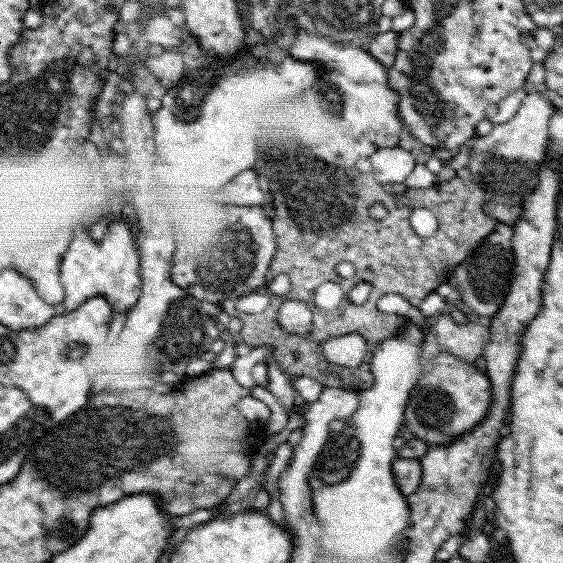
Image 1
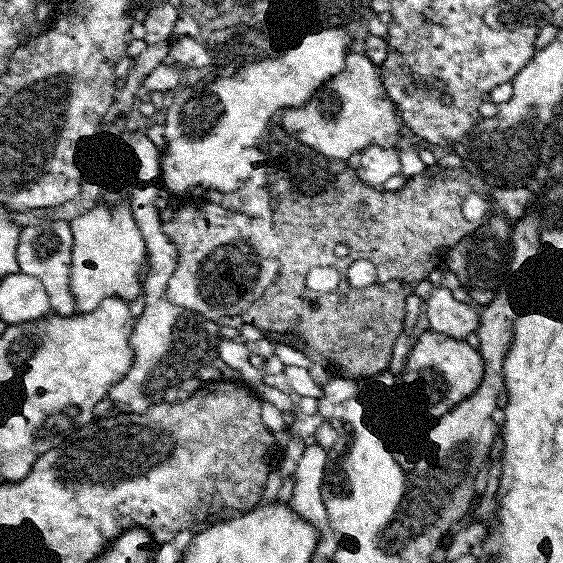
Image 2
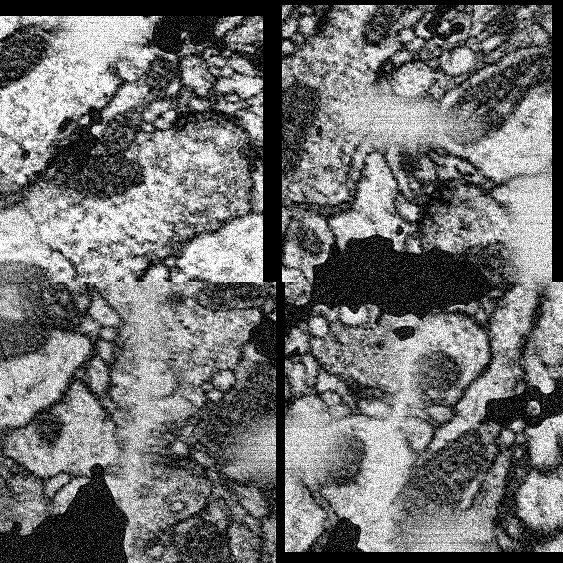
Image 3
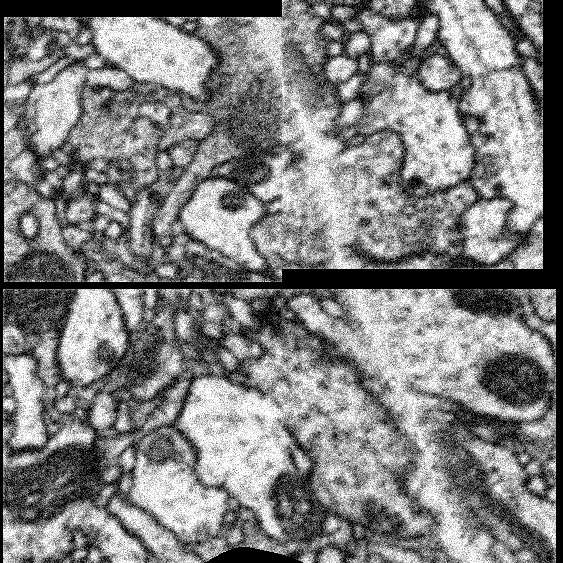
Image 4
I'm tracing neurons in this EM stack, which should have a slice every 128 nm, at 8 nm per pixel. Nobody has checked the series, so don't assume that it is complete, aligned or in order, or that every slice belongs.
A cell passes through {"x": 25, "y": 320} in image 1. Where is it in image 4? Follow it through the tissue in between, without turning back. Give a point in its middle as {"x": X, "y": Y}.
{"x": 537, "y": 261}

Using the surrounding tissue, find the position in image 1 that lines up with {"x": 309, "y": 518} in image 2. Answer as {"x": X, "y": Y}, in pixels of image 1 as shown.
{"x": 303, "y": 504}

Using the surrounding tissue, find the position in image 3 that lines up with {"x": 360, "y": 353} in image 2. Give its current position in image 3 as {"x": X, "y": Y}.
{"x": 369, "y": 368}

